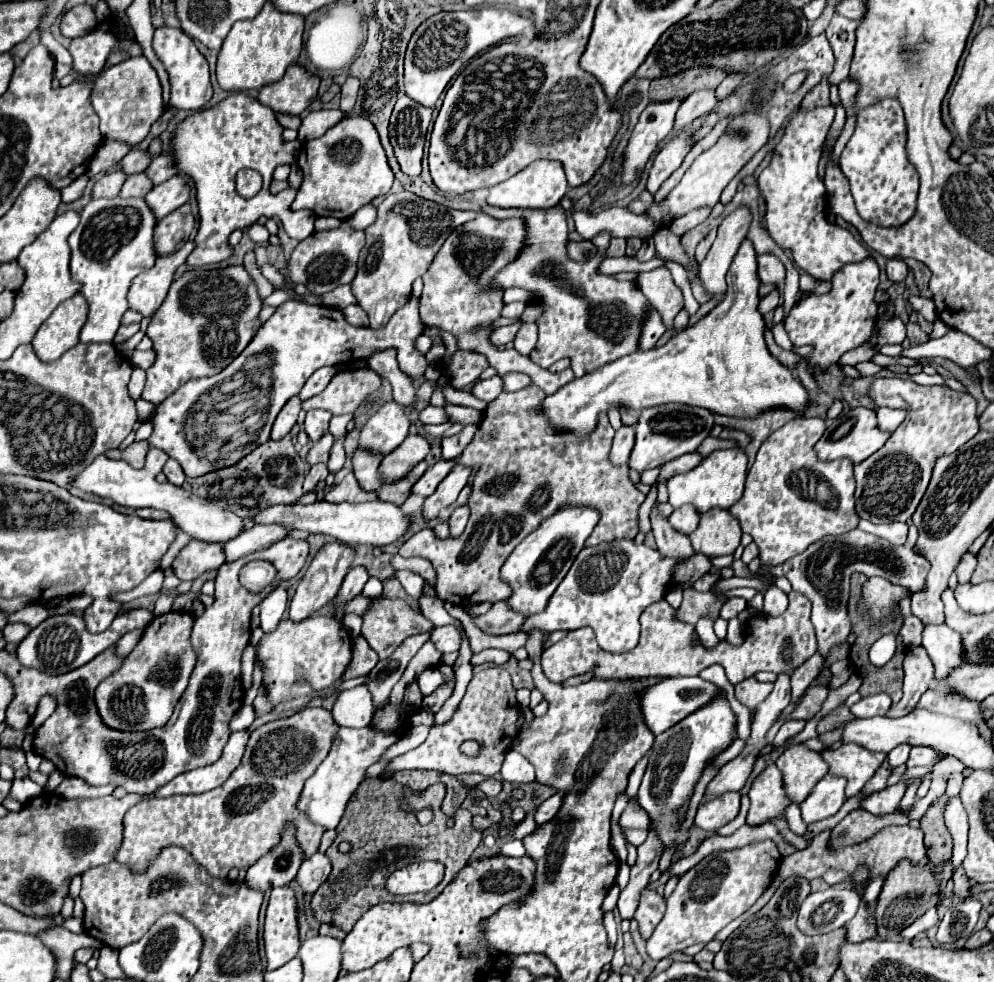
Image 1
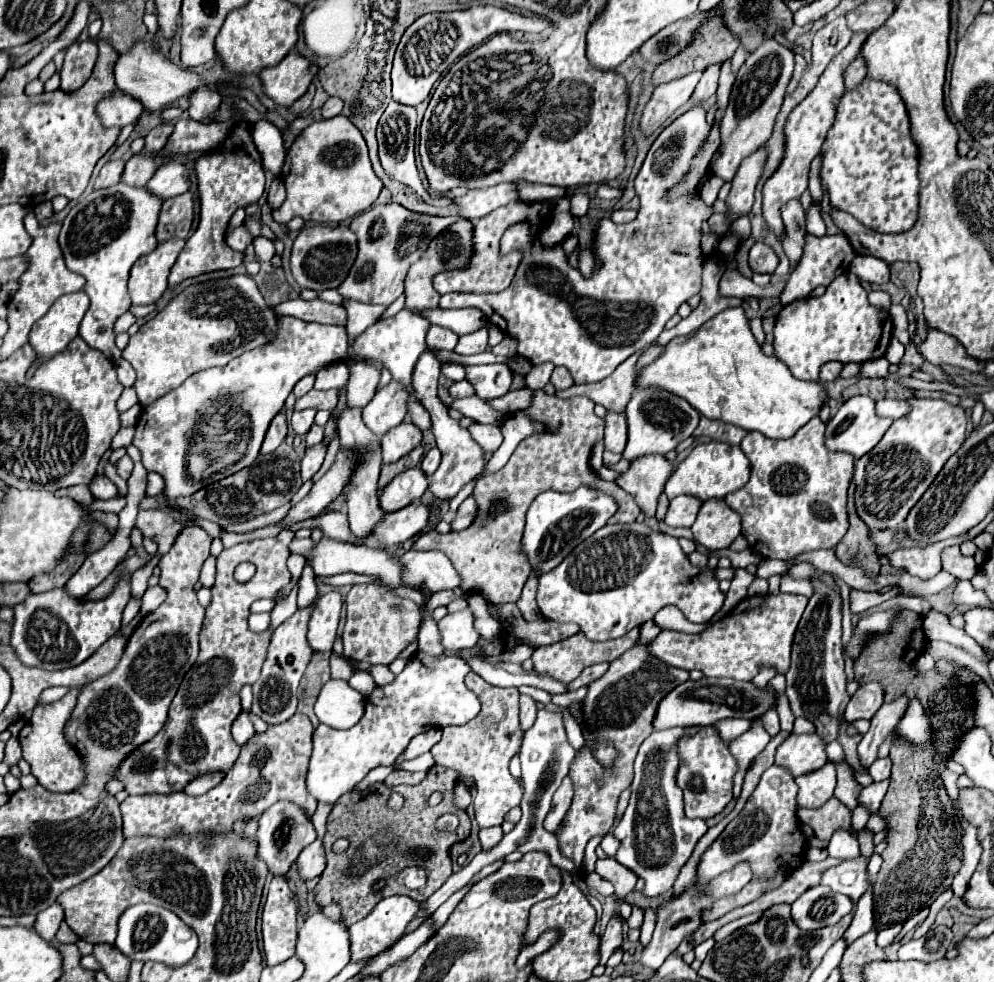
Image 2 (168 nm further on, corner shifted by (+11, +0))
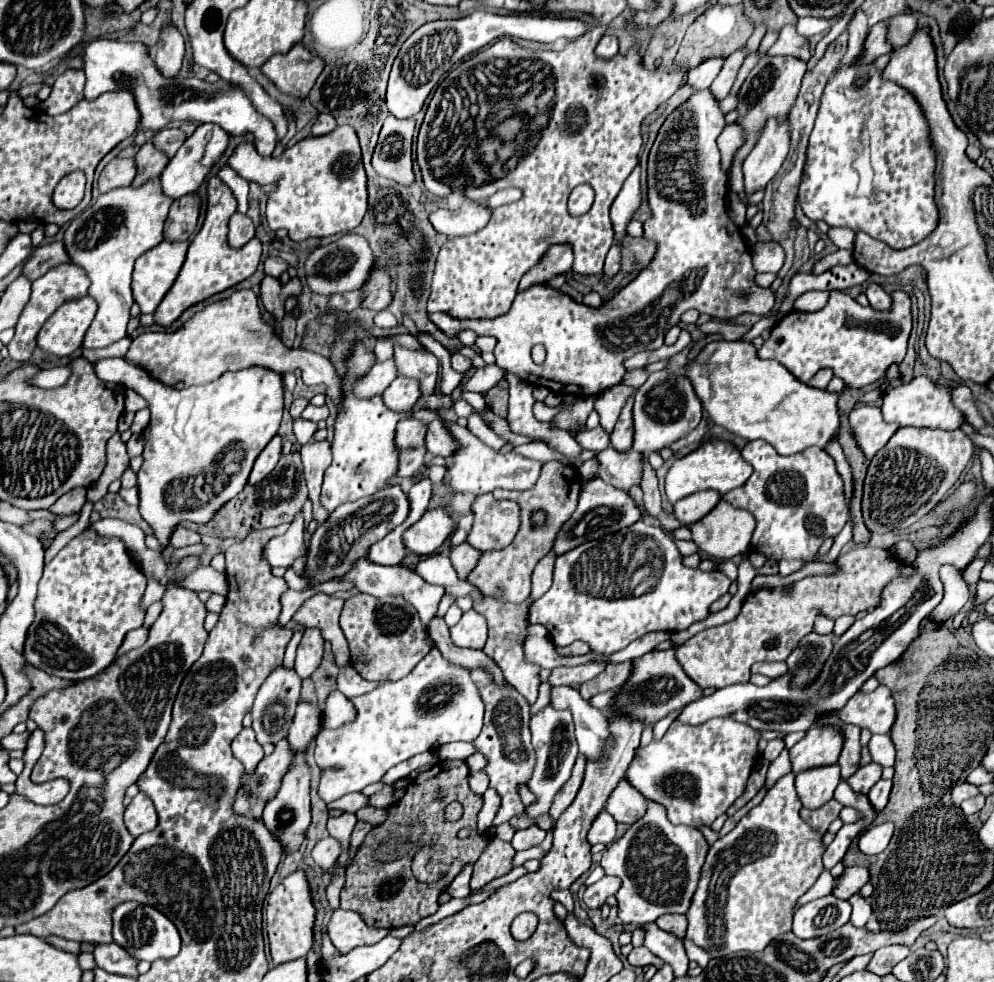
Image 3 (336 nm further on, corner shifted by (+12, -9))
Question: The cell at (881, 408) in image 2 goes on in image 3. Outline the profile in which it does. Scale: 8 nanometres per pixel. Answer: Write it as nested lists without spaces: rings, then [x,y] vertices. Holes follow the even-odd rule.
[[[914,377],[910,383],[902,383],[882,397],[882,415],[888,423],[898,423],[902,427],[930,427],[930,429],[944,429],[944,431],[956,431],[962,427],[964,417],[952,403],[952,389],[950,385],[938,385],[930,381],[928,377]]]

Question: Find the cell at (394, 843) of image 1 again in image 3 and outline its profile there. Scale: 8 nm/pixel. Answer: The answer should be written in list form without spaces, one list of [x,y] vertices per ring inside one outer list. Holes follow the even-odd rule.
[[[440,761],[430,771],[418,775],[414,781],[410,781],[406,795],[390,807],[388,821],[374,827],[372,833],[368,833],[364,845],[360,847],[360,853],[356,853],[356,861],[346,869],[346,885],[340,895],[340,907],[348,911],[356,911],[368,925],[380,925],[386,929],[402,927],[408,923],[418,923],[420,919],[434,915],[438,911],[438,895],[454,881],[454,877],[462,871],[464,865],[476,863],[480,853],[488,847],[490,837],[478,833],[478,851],[476,851],[476,831],[474,821],[462,821],[462,817],[454,823],[446,821],[444,807],[452,801],[462,803],[464,815],[478,815],[484,799],[482,795],[474,793],[468,787],[468,765],[464,761]],[[442,791],[444,801],[434,801],[434,793]],[[468,825],[472,829],[472,835],[466,841],[460,841],[456,833]],[[436,835],[454,835],[456,845],[456,857],[450,867],[450,871],[436,883],[420,883],[414,879],[410,871],[412,857],[418,849],[424,845],[436,841]]]

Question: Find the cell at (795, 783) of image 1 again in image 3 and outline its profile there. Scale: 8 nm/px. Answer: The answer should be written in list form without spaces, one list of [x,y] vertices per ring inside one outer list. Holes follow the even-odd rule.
[[[832,725],[808,729],[804,739],[790,749],[792,771],[800,773],[810,767],[836,763],[842,745],[844,745],[844,733]]]

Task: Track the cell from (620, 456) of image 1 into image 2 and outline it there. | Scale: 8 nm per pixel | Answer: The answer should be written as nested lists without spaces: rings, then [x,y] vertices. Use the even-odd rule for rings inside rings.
[[[609,412],[605,416],[605,448],[621,454],[627,442],[627,424],[625,424],[625,414],[613,414]]]

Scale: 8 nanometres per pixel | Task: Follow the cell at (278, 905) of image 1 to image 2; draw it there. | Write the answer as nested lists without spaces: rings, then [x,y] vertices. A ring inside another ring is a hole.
[[[275,876],[269,884],[263,906],[263,950],[267,966],[285,962],[295,954],[297,904],[285,876]]]

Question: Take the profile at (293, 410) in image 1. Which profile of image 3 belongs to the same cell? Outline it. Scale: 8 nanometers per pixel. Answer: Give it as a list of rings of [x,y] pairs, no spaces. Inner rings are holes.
[[[276,435],[276,437],[264,447],[264,451],[260,453],[260,457],[256,459],[254,469],[252,469],[252,473],[250,473],[250,479],[248,479],[248,485],[258,485],[262,479],[266,479],[266,477],[272,473],[272,469],[274,469],[276,463],[278,463],[280,451],[282,451],[282,439],[280,439],[280,435]]]

